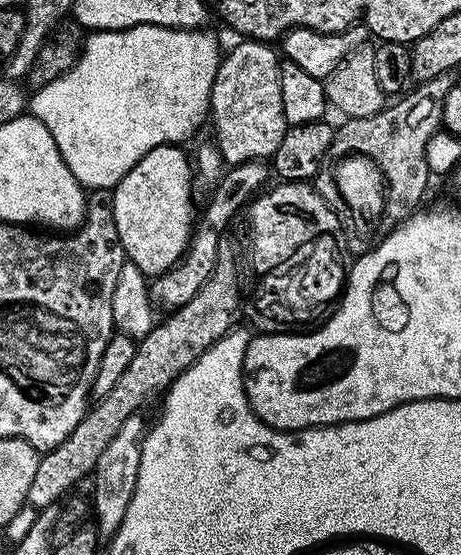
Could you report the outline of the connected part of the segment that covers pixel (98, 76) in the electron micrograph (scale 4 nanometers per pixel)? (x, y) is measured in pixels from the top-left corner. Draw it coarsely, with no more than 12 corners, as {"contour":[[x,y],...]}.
{"contour":[[204,29],[98,31],[31,96],[81,187],[210,111]]}

